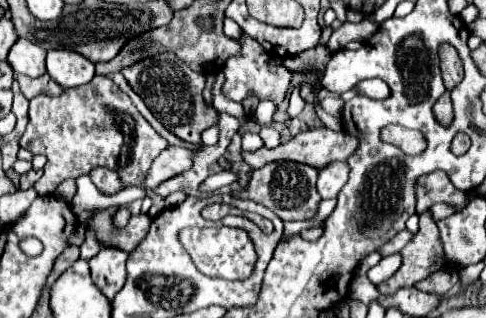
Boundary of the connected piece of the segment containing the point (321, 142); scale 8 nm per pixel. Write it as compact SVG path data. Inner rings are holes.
M322 126L318 130L300 132L290 142L280 144L276 148L258 148L256 152L244 152L242 150L242 158L250 168L260 168L260 166L264 166L268 162L274 162L274 160L292 160L292 162L302 162L302 164L314 166L314 168L324 168L326 164L330 164L334 160L348 160L356 152L356 146L358 146L356 136L352 136L352 134L344 132L344 130L334 132L334 130L328 130L328 128Z

